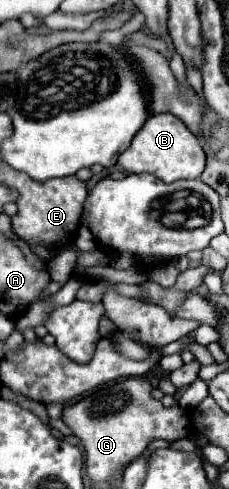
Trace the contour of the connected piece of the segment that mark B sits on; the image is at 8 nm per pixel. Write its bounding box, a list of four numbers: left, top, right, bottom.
[118,114,206,182]

